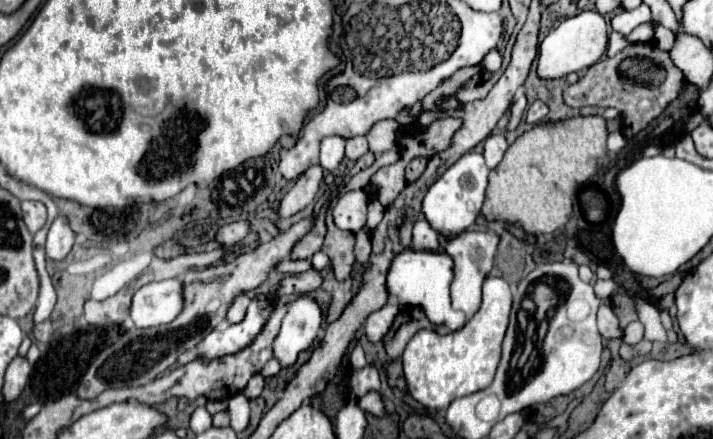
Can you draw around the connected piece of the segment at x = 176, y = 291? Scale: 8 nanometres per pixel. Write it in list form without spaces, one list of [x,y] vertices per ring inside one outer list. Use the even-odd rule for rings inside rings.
[[[179,278],[149,282],[131,300],[131,320],[137,328],[169,324],[183,308],[183,282]]]

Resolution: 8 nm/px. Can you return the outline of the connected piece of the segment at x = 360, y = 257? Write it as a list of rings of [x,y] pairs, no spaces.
[[[359,230],[359,232],[355,234],[355,236],[356,241],[354,246],[354,254],[356,262],[365,264],[365,262],[369,260],[369,256],[371,256],[371,240],[367,238],[365,230]]]

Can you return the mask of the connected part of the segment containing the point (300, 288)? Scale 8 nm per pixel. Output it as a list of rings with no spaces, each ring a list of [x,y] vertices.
[[[309,268],[301,274],[293,274],[293,276],[287,276],[277,294],[309,294],[313,290],[317,290],[319,286],[323,284],[323,276],[319,274],[319,270],[315,268]]]

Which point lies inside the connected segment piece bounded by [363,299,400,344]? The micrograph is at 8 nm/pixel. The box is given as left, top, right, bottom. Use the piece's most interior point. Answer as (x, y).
(378, 322)

